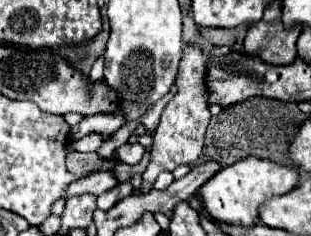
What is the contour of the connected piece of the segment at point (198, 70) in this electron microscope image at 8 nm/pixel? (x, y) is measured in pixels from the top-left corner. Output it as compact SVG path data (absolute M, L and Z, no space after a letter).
M187 46L183 50L183 58L179 64L177 74L177 94L171 98L171 102L165 106L161 122L153 134L153 146L151 146L151 162L147 170L143 172L143 188L141 192L149 192L155 178L161 172L173 172L181 164L193 164L201 152L203 152L203 136L207 130L207 124L211 120L209 106L207 106L207 90L205 90L205 54L199 46Z

